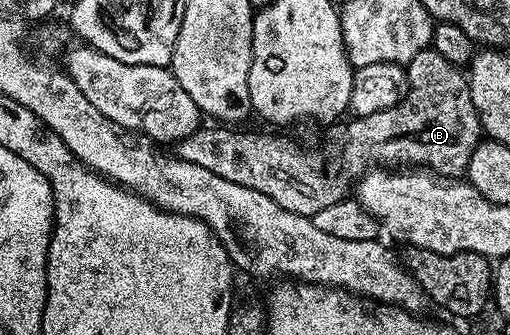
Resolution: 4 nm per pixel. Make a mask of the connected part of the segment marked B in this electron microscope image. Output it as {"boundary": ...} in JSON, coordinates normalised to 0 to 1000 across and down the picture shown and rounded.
{"boundary":[[[839,146],[818,158],[818,170],[810,170],[810,182],[796,191],[798,254],[790,299],[776,319],[755,325],[747,337],[731,337],[729,343],[714,343],[710,349],[690,352],[688,370],[673,391],[675,427],[661,406],[649,403],[635,421],[627,439],[594,442],[590,430],[576,427],[571,415],[561,415],[555,403],[506,403],[500,391],[469,391],[476,385],[455,385],[445,373],[414,373],[422,379],[392,376],[390,388],[380,391],[371,409],[363,409],[351,427],[341,430],[341,460],[363,481],[378,481],[378,493],[394,493],[394,504],[410,504],[410,516],[425,516],[425,528],[441,528],[441,540],[457,540],[463,552],[480,552],[488,564],[504,564],[504,576],[520,576],[520,588],[527,588],[535,600],[543,600],[543,612],[551,612],[551,624],[567,624],[567,636],[582,636],[584,642],[600,642],[604,648],[629,636],[629,624],[641,621],[643,612],[661,612],[661,600],[682,591],[686,564],[692,549],[706,531],[704,510],[704,463],[712,475],[737,475],[737,490],[757,493],[761,501],[775,504],[780,487],[831,487],[831,501],[843,504],[861,528],[900,528],[910,519],[920,493],[920,481],[927,469],[927,445],[935,445],[935,433],[943,421],[943,382],[939,373],[939,340],[924,299],[924,251],[918,227],[910,221],[898,200],[890,200],[880,182],[873,182],[873,170],[865,170],[865,158],[857,158],[851,146]]]}

